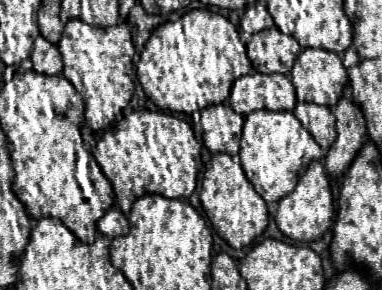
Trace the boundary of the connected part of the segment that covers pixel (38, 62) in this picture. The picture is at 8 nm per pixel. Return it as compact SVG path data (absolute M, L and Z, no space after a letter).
M38 36L34 40L30 60L38 74L46 74L46 76L62 74L62 56L60 56L58 48L54 44L50 44L48 40L44 40L42 36Z

